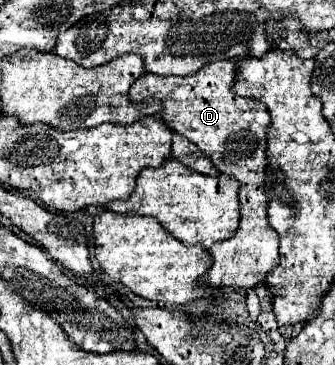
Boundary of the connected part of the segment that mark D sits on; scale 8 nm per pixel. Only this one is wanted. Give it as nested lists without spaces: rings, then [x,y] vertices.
[[[215,61],[203,65],[197,73],[187,77],[161,77],[153,73],[143,73],[129,89],[131,101],[143,101],[147,97],[159,99],[163,103],[161,117],[179,135],[193,141],[203,155],[211,159],[215,169],[225,175],[233,175],[239,183],[239,209],[241,223],[231,239],[211,245],[207,251],[213,257],[213,265],[205,275],[199,277],[201,283],[217,289],[249,291],[265,281],[265,277],[277,267],[279,259],[279,235],[267,221],[267,143],[265,131],[269,127],[269,113],[263,103],[255,99],[245,99],[233,93],[231,85],[235,81],[235,61]]]

